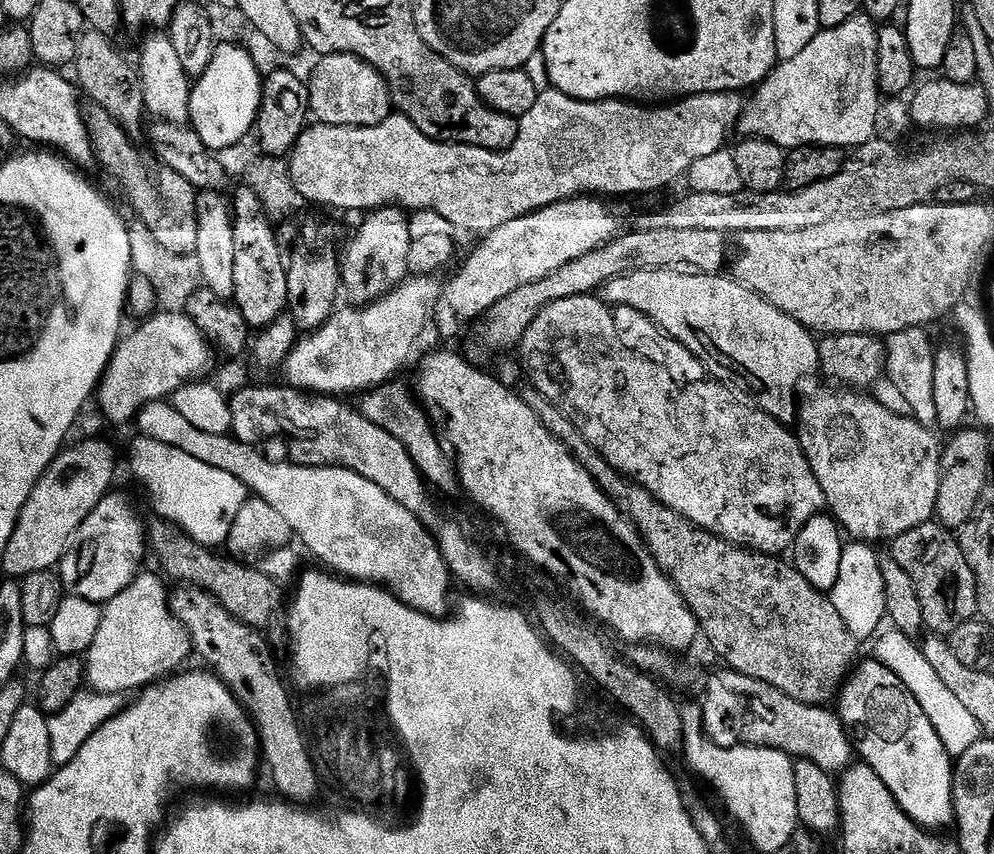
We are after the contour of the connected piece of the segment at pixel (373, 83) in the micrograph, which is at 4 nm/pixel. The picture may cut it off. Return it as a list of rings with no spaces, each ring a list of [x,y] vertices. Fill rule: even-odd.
[[[335,52],[332,56],[320,56],[317,59],[316,69],[312,77],[307,77],[309,88],[310,112],[319,123],[330,126],[350,126],[351,128],[373,128],[382,122],[386,122],[388,116],[393,115],[392,95],[388,89],[388,83],[377,68],[370,66],[362,58]]]

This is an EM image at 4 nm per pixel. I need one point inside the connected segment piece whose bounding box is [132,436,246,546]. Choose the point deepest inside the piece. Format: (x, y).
(202, 501)

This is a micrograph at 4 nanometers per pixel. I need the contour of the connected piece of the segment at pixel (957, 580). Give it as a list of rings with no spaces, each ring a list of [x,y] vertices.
[[[939,522],[914,526],[914,530],[897,536],[891,541],[890,555],[906,574],[910,574],[914,590],[918,590],[918,602],[922,602],[922,618],[929,633],[951,637],[958,626],[977,615],[976,587],[970,562],[966,562],[966,554],[962,554],[959,539]]]

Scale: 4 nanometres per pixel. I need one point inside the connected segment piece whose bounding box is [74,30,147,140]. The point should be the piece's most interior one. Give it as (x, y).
(104, 76)

